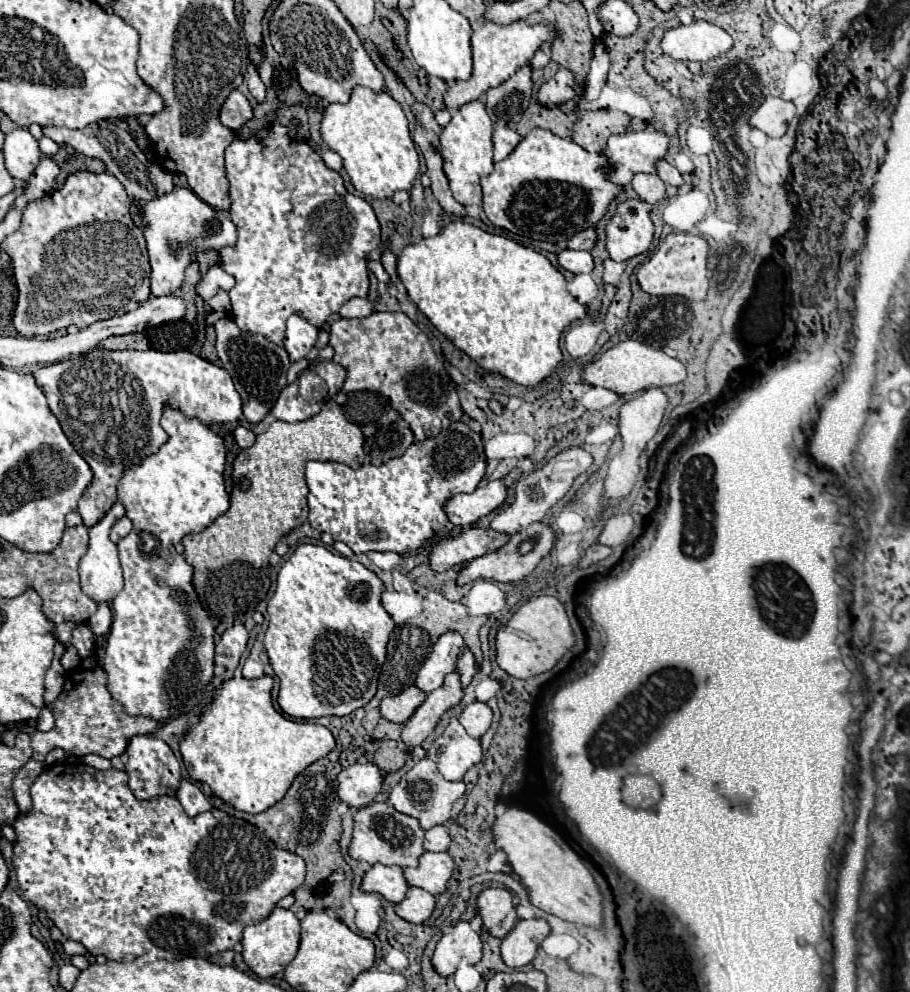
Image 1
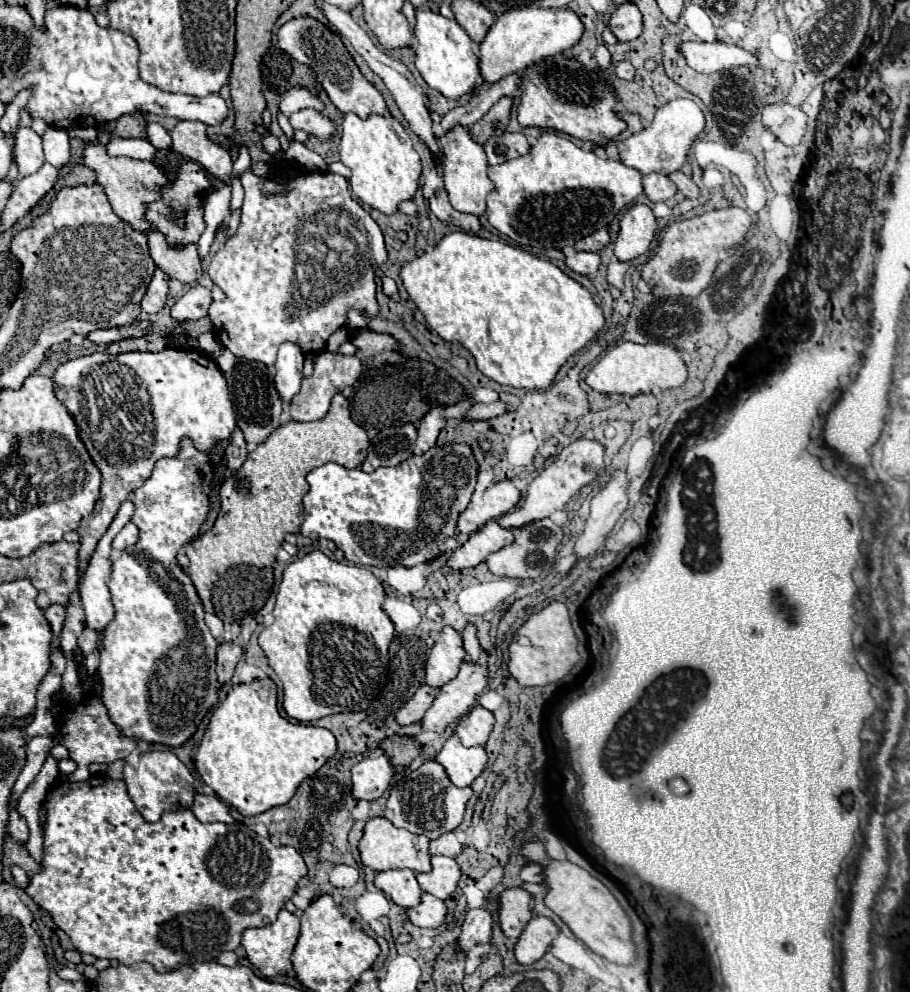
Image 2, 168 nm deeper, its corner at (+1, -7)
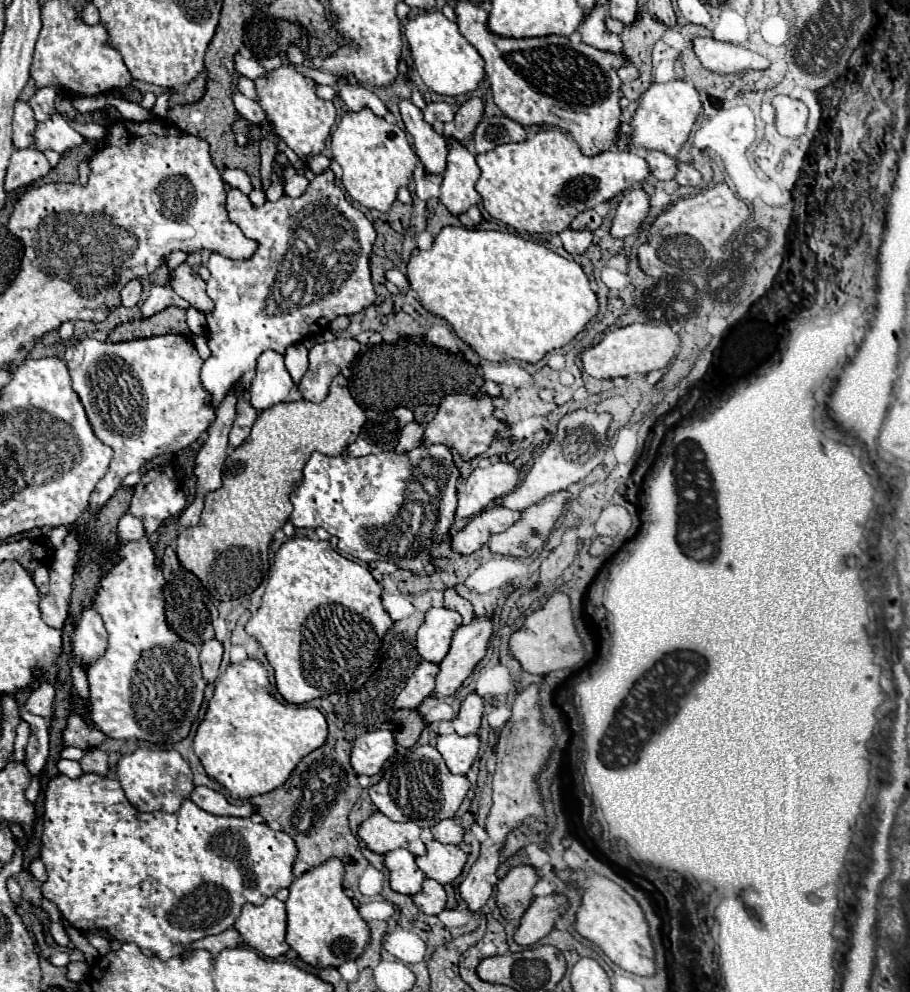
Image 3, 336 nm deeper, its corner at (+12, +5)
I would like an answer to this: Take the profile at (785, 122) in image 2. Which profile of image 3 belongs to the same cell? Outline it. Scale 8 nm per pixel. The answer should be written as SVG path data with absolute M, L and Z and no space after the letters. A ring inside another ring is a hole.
M778 95L772 101L776 109L776 127L778 133L784 137L798 137L806 131L806 119L808 119L808 107L792 97Z

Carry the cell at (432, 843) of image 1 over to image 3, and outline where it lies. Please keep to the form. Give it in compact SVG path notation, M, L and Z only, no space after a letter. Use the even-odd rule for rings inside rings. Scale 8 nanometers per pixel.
M444 819L432 827L432 835L440 843L454 843L460 845L464 839L464 827L456 819Z

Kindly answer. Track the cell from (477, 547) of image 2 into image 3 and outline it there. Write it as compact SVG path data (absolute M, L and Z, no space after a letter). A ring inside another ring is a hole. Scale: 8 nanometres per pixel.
M502 505L484 509L480 515L476 515L462 531L458 531L452 539L452 549L462 555L470 555L478 551L482 545L488 543L492 533L502 533L512 523L520 519L520 511L506 509Z

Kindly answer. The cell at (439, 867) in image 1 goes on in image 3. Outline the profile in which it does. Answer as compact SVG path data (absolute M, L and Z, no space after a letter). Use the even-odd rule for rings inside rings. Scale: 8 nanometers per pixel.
M428 841L426 849L428 853L416 859L418 867L424 871L426 877L436 879L438 883L446 885L462 873L462 867L466 863L466 853L458 845L444 845L440 841Z

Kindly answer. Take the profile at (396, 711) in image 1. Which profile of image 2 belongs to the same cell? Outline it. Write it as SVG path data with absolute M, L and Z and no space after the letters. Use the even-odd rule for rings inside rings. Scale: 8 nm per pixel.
M421 685L417 689L417 693L395 713L395 721L399 725L411 725L411 723L421 721L425 711L431 707L435 695L437 695L437 689L433 689L429 685Z

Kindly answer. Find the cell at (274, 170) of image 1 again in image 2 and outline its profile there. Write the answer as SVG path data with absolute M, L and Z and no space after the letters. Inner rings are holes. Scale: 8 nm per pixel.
M281 163L279 167L273 169L273 173L269 177L259 177L253 173L253 169L247 169L245 173L239 175L239 181L245 189L245 199L243 199L243 207L241 207L241 223L237 227L237 233L235 237L229 237L229 241L223 245L223 249L213 257L211 265L209 265L209 277L213 279L213 283L225 293L225 301L221 303L213 303L209 307L209 317L211 317L211 323L217 327L213 329L217 341L221 341L223 347L231 349L237 357L245 357L245 359L251 359L251 361L261 361L265 365L275 365L275 359L277 359L277 349L283 341L293 341L297 343L305 353L317 353L317 351L323 351L325 349L325 343L327 343L327 337L337 331L339 327L345 325L345 313L349 309L361 309L365 311L367 319L375 317L379 313L379 305L377 305L377 299L375 299L375 269L385 263L387 259L387 249L385 249L385 243L383 243L383 233L379 229L379 225L373 221L373 217L349 195L349 185L347 185L347 179L341 177L341 175L335 175L335 173L319 173L319 171L313 171L313 173L307 173L303 169L297 169L295 167L295 175L289 175L291 165L285 165ZM267 179L273 179L277 181L281 187L283 187L283 195L277 195L277 193L265 193L263 191L263 185Z

